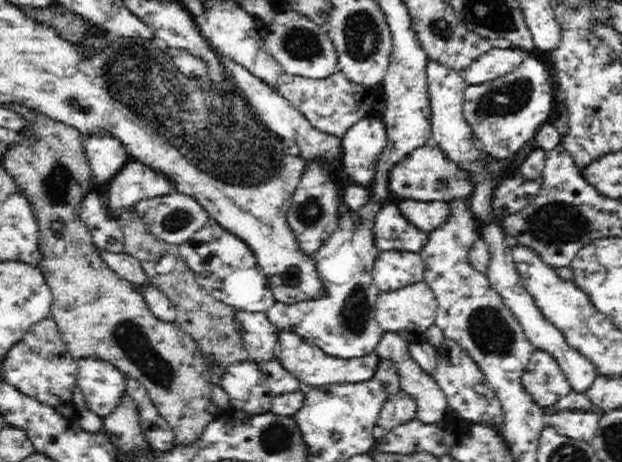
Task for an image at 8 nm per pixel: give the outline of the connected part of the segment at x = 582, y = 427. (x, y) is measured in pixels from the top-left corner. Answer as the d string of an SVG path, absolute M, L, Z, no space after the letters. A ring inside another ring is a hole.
M570 408L549 415L546 423L563 437L589 443L598 430L600 417L592 411Z

